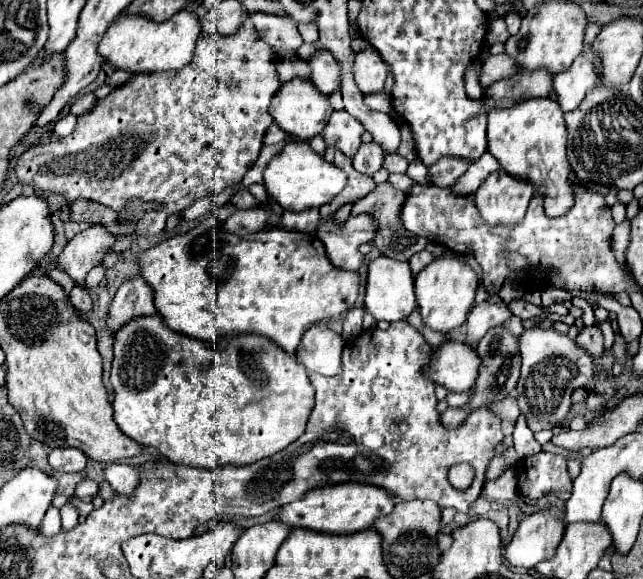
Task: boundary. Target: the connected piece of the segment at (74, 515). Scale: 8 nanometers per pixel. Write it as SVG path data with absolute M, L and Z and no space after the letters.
M66 504L66 506L60 508L60 516L62 516L62 530L64 532L72 530L78 524L78 512L70 504Z

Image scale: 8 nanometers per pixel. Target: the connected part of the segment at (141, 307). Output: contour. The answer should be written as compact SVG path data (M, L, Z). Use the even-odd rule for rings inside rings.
M140 274L128 278L116 292L110 312L108 312L108 328L112 334L130 318L134 316L148 316L154 314L154 302L152 302L152 286L144 282Z

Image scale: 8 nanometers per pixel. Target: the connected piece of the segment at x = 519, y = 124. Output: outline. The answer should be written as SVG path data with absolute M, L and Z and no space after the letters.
M528 98L510 108L492 108L488 114L488 152L500 166L518 178L530 180L544 196L548 216L560 216L572 206L572 180L568 178L566 122L560 104L552 98Z

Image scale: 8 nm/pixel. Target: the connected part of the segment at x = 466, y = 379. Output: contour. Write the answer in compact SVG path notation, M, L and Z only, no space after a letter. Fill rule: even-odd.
M448 340L436 348L428 376L434 382L446 386L446 390L472 392L480 376L480 368L482 360L472 346Z

